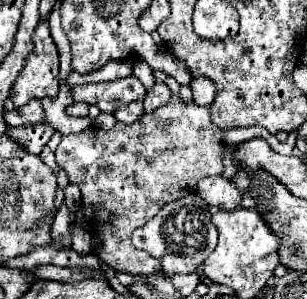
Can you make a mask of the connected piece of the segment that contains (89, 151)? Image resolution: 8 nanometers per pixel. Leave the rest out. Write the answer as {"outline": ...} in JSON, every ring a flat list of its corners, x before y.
{"outline":[[172,97,166,107,160,107,160,111,154,111,148,117,142,117,140,123,134,123,132,127,124,127,124,123,116,123,112,131,104,129,84,129,80,133,70,133,62,137,62,143,58,145,56,163,68,173,70,183,80,187,82,193,82,207,94,209,92,215,92,253,96,253,104,263,108,263,112,269,122,273,154,273,160,271,160,259,148,255,146,251,134,249,130,235,136,227,144,225,160,207,168,201,176,201,180,197,186,197,190,193,196,193,196,185,204,177,222,175,222,131,212,123,210,119,210,107,200,105,186,105,182,99]]}

